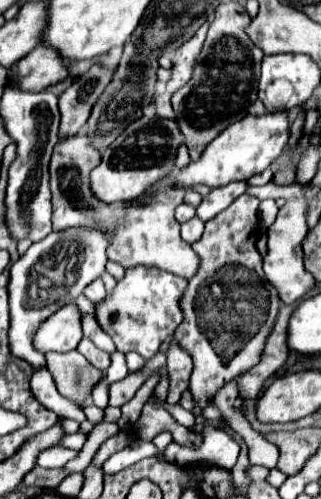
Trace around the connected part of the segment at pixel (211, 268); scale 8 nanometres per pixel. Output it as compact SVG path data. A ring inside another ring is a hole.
M243 194L237 200L233 200L229 204L227 210L219 212L215 218L205 222L203 236L191 244L191 248L195 254L199 256L199 270L197 274L189 280L187 292L183 294L183 322L179 324L179 328L175 330L175 340L179 342L179 346L193 358L193 374L191 374L191 394L197 402L193 414L199 416L201 410L209 404L209 400L215 396L215 392L227 384L229 380L233 380L237 374L251 370L265 348L267 336L269 336L269 328L277 316L279 310L279 298L275 296L275 288L271 288L271 284L267 284L267 278L263 274L263 258L257 252L255 244L257 244L257 208L259 208L259 200L251 194ZM233 268L245 268L251 274L225 274L225 272L235 272ZM209 300L213 304L219 304L221 310L215 312L207 312Z

